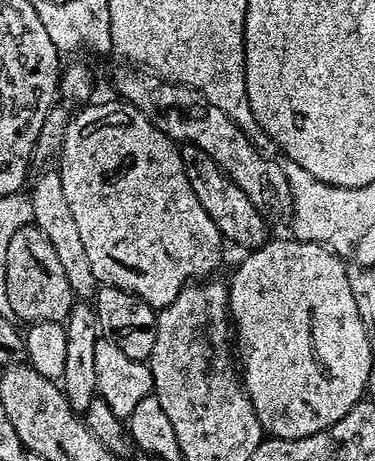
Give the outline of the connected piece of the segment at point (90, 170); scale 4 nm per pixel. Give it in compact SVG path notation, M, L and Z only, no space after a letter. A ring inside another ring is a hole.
M114 99L108 104L80 107L83 109L70 117L57 171L96 281L129 290L158 310L169 306L184 286L214 273L211 271L219 264L219 247L224 247L225 241L213 226L213 218L197 202L189 178L185 178L176 141L157 130L141 110Z

